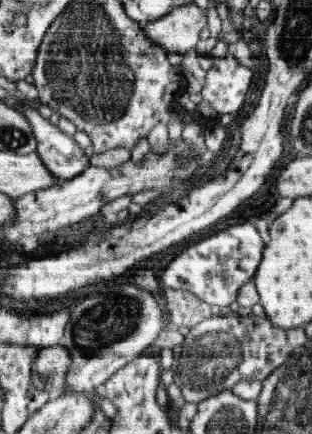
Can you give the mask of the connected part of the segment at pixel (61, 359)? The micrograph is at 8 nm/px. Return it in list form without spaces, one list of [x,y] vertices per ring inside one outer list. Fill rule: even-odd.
[[[60,344],[43,348],[37,352],[33,364],[31,364],[32,383],[41,389],[48,391],[50,400],[59,398],[65,388],[65,378],[71,366],[69,349]]]

